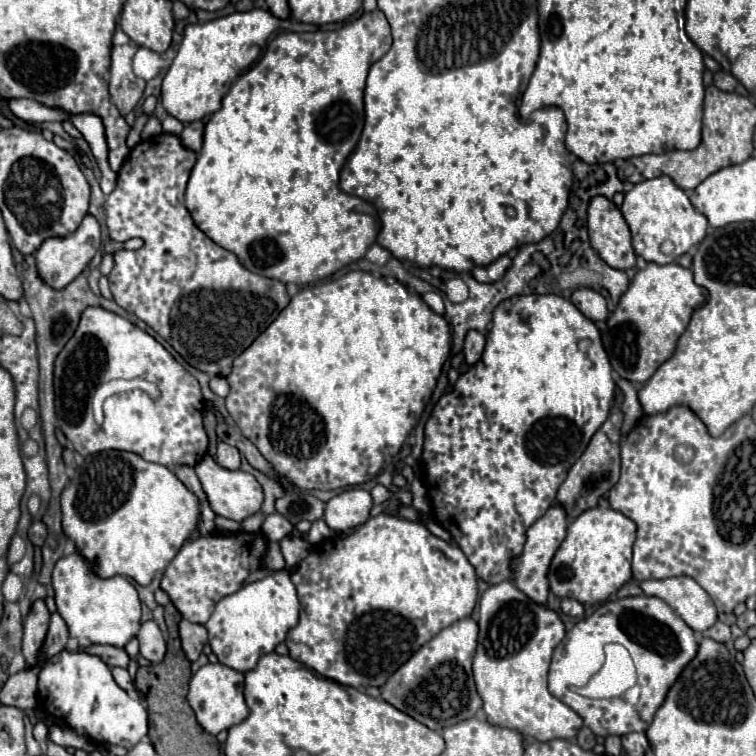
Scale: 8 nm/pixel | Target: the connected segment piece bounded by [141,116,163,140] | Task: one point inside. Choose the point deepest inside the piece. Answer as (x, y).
(153, 127)

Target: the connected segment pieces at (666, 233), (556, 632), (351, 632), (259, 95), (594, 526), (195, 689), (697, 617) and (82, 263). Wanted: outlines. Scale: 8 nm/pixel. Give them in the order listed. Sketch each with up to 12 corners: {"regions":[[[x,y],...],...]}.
{"regions":[[[669,176],[625,194],[635,254],[675,262],[707,218]],[[511,580],[481,596],[489,724],[539,742],[583,720],[547,690],[559,616]],[[381,512],[311,546],[289,656],[383,686],[477,576]],[[367,12],[281,32],[203,130],[185,206],[247,270],[297,286],[381,230],[339,190]],[[595,506],[569,524],[551,592],[603,604],[631,580],[635,522]],[[219,662],[189,680],[187,700],[213,736],[243,722],[243,674]],[[689,576],[645,580],[693,632],[717,622],[711,596]],[[87,214],[67,236],[47,238],[35,252],[53,288],[77,278],[101,246]]]}

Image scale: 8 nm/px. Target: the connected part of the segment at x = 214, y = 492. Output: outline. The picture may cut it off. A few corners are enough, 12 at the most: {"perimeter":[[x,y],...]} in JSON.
{"perimeter":[[195,466],[215,516],[245,520],[261,510],[255,476],[221,468]]}

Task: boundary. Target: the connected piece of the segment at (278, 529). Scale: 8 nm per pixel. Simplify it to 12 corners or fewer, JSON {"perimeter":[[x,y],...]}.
{"perimeter":[[279,512],[265,518],[261,532],[279,542],[291,534],[291,522]]}

